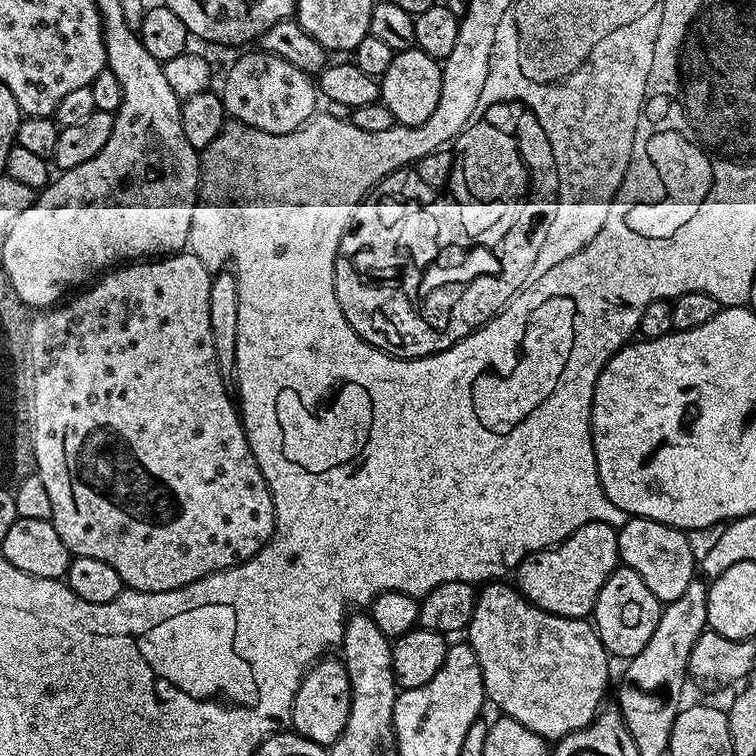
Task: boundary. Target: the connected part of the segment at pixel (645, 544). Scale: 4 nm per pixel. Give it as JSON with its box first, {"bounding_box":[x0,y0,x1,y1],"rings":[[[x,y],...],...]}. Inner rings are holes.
{"bounding_box":[618,516,698,605],"rings":[[[634,516],[629,518],[626,526],[618,529],[619,563],[625,568],[634,570],[646,586],[650,586],[650,594],[658,598],[661,605],[674,602],[674,598],[682,598],[686,586],[698,572],[698,556],[692,553],[692,544],[688,541],[689,533],[679,528],[672,528],[650,518]]]}

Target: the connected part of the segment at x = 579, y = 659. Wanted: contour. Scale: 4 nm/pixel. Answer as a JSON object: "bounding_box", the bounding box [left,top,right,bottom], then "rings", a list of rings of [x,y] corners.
{"bounding_box":[466,582,610,742],"rings":[[[488,582],[477,591],[474,618],[470,618],[466,629],[466,643],[478,658],[484,694],[491,707],[493,704],[501,708],[507,719],[522,722],[526,730],[534,730],[545,741],[555,742],[591,724],[600,711],[608,688],[610,654],[587,619],[550,614],[531,604],[511,583],[504,583],[508,582]]]}

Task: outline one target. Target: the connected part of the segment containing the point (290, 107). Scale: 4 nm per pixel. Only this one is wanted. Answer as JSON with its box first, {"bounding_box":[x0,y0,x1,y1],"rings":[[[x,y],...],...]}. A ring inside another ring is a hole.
{"bounding_box":[222,50,317,134],"rings":[[[263,50],[237,55],[224,72],[222,99],[225,113],[235,123],[257,128],[266,134],[290,134],[303,128],[317,115],[317,81],[298,66],[290,66],[286,58],[278,58]]]}

